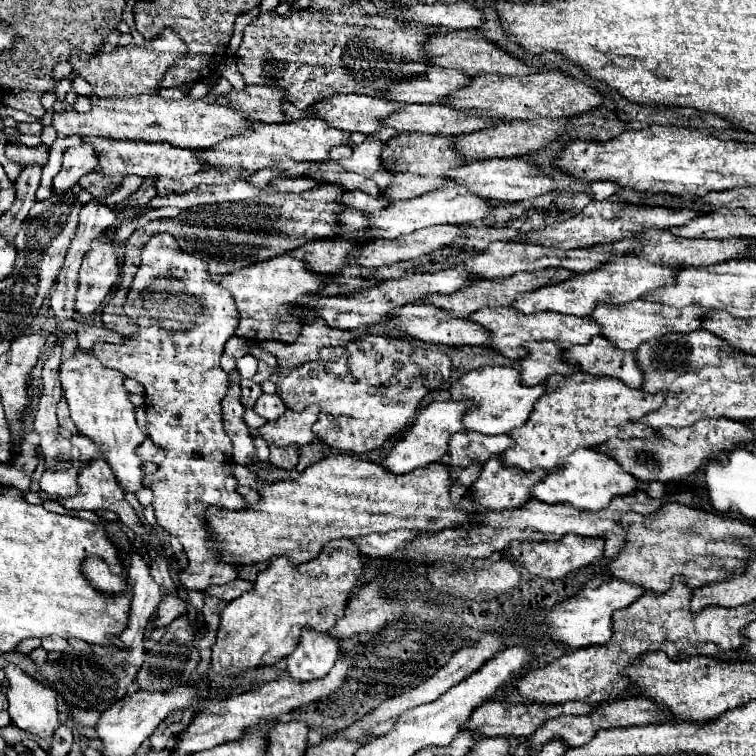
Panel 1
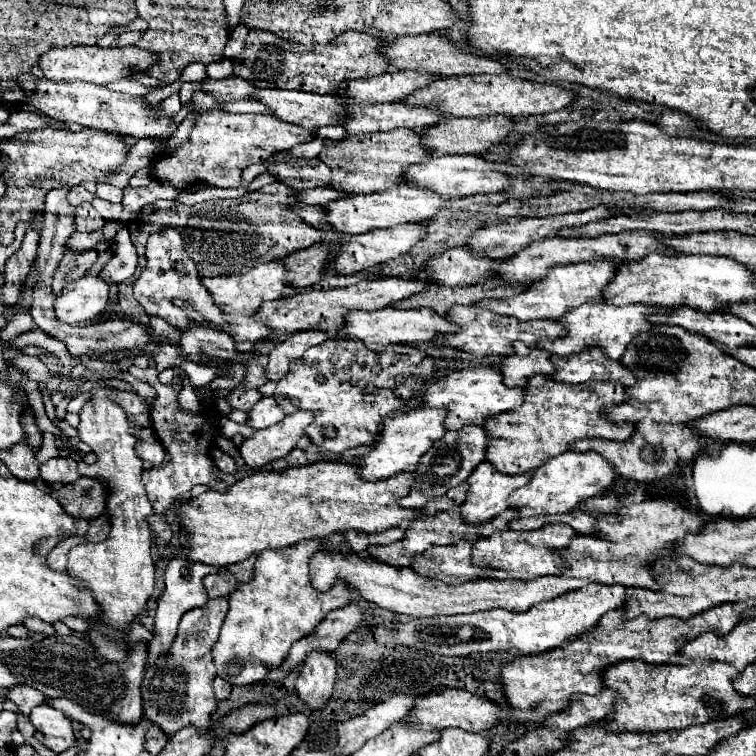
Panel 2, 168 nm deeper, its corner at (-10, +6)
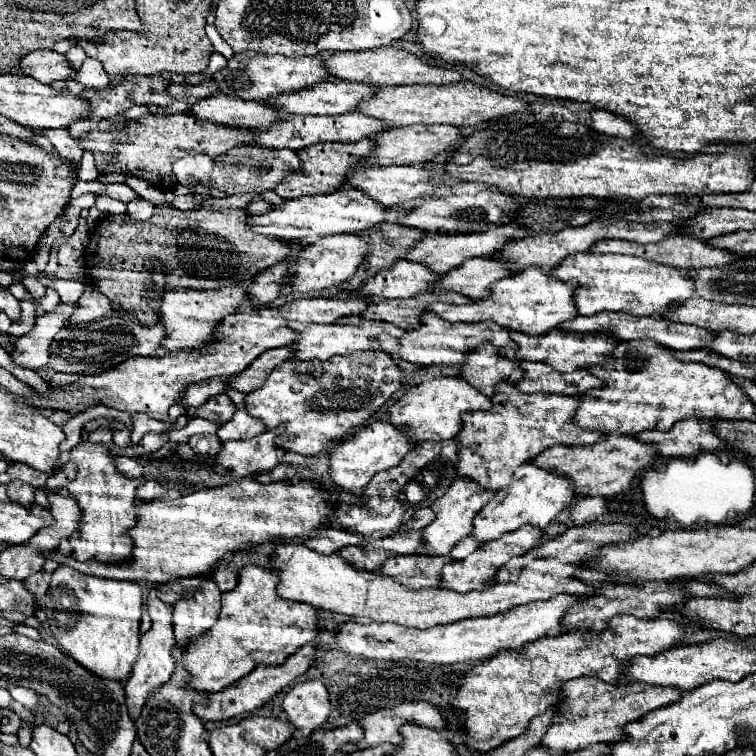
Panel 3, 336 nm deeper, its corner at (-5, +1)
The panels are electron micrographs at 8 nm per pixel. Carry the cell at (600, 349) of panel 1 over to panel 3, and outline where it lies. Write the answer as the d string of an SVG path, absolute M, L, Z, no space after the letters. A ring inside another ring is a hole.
M520 361L520 367L526 371L522 381L518 381L518 389L524 393L548 391L556 395L582 395L588 389L602 387L602 379L590 375L588 369L560 373L542 361Z

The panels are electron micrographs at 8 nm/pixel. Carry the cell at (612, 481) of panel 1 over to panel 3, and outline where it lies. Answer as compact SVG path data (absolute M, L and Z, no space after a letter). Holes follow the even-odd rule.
M524 463L514 473L510 487L498 491L494 499L490 499L490 503L482 507L482 511L478 511L478 515L474 517L474 537L486 543L502 537L504 533L516 531L522 525L534 525L544 529L574 501L574 497L576 497L576 491L574 491L572 479L568 479L566 475L558 475L554 471L542 469L534 463Z

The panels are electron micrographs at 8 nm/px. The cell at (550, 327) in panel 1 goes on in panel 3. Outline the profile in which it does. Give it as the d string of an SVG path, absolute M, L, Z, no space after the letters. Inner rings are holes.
M436 313L422 315L422 325L414 331L408 331L404 337L396 339L390 335L382 335L382 351L392 357L416 363L416 365L462 365L472 349L490 341L494 347L514 347L510 341L510 329L498 327L496 323L448 323L442 321Z

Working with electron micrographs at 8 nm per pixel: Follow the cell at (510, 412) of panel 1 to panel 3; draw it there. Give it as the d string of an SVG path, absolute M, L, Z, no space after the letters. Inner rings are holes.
M436 377L420 385L410 387L410 391L390 407L390 423L408 427L414 441L446 441L454 439L462 431L462 415L466 411L490 411L492 401L476 387L466 383L462 377Z

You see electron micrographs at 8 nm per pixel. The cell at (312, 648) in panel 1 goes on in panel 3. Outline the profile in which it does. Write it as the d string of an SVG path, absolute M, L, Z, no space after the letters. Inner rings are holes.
M318 679L298 683L286 693L282 709L286 711L288 721L296 725L294 737L306 737L312 731L320 729L320 725L330 715L328 691Z

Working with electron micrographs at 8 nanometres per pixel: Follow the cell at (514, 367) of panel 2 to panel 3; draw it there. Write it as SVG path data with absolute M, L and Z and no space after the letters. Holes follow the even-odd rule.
M484 343L468 355L460 375L468 383L474 383L474 387L478 387L482 393L492 397L500 381L518 383L524 377L524 371L518 361L502 357L492 343Z

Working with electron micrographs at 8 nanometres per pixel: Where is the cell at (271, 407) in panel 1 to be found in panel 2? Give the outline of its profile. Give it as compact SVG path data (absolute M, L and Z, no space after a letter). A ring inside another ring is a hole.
M269 396L269 398L261 398L247 414L247 426L251 426L253 430L261 430L267 428L271 424L279 424L285 418L285 412L277 406L277 402Z

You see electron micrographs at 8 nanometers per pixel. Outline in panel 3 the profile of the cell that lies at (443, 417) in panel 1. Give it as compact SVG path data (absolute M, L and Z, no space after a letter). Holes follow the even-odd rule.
M374 421L362 431L358 431L352 439L340 443L336 449L330 451L330 475L334 485L342 487L344 491L358 493L362 491L370 479L380 473L396 467L412 449L416 447L416 441L412 439L410 431L404 427L396 427L388 421Z

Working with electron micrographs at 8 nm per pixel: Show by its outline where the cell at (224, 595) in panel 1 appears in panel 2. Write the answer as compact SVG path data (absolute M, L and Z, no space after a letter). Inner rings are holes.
M221 568L217 574L205 576L205 582L203 584L205 584L205 590L207 590L209 598L229 596L237 588L237 580L225 568Z

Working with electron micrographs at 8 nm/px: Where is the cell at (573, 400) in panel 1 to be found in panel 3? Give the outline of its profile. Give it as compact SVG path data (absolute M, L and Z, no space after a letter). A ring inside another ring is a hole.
M500 383L498 385L498 395L492 397L494 407L490 411L468 411L464 415L464 427L462 435L458 435L460 451L458 451L458 465L456 471L462 477L470 477L476 483L480 483L484 489L502 489L510 485L510 479L524 461L536 459L544 449L560 443L560 445L590 445L594 441L588 441L588 431L578 429L574 425L574 411L580 405L580 397L570 397L570 395L554 395L554 393L522 393L518 387L512 383Z

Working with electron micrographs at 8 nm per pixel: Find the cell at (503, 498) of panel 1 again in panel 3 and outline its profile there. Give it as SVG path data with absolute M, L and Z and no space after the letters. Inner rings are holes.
M458 477L450 489L446 491L446 495L442 495L440 499L436 499L432 503L432 509L436 511L436 519L424 527L424 543L426 543L426 549L424 551L418 551L418 553L426 553L426 555L442 555L446 557L448 551L458 543L462 541L464 537L472 535L472 529L474 529L474 517L476 513L496 495L496 491L486 491L482 489L476 481L468 479L468 477Z

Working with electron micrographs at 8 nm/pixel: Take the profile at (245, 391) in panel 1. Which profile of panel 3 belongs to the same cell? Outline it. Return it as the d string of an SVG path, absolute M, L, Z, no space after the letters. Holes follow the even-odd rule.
M214 395L200 407L188 407L186 415L188 417L210 419L210 421L216 421L216 423L224 423L236 413L236 409L238 407L232 403L232 399L228 395Z

